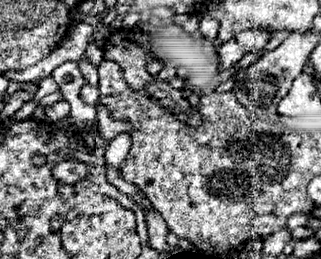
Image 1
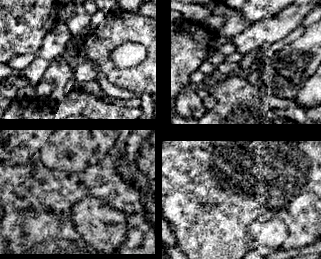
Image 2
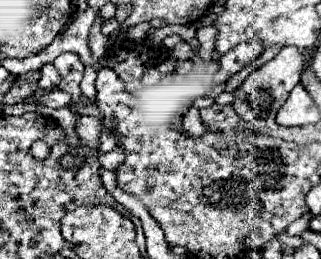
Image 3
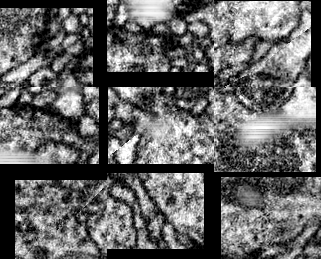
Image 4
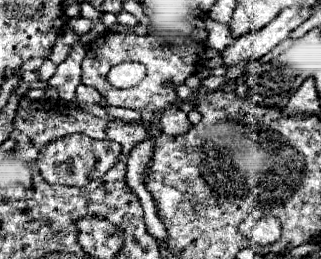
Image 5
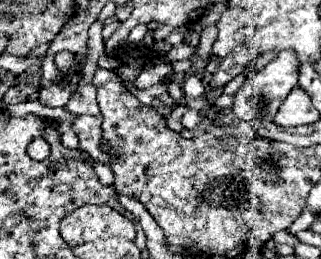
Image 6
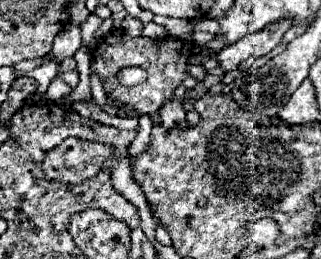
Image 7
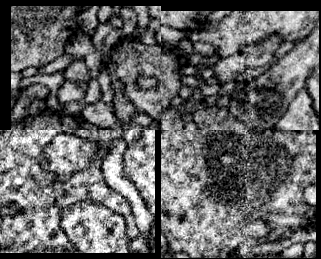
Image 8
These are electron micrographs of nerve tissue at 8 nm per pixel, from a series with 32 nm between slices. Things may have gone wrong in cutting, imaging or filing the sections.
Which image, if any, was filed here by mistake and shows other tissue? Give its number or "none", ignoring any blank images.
none

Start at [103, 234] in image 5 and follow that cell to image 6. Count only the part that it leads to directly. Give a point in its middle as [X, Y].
[92, 232]

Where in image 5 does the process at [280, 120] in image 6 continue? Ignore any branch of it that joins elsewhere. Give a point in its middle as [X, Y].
[305, 101]

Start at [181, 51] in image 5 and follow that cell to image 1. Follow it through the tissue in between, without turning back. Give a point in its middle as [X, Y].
[132, 49]

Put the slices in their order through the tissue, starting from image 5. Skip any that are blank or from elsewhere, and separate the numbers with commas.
5, 2, 7, 8, 4, 1, 3, 6

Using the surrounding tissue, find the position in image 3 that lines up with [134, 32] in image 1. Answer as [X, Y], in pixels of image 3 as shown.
[133, 42]

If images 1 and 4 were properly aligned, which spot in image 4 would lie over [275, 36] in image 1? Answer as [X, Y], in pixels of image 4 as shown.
[255, 52]

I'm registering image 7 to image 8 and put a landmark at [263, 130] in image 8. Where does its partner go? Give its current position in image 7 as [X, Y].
[269, 132]

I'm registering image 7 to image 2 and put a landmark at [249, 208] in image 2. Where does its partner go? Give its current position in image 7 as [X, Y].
[242, 206]

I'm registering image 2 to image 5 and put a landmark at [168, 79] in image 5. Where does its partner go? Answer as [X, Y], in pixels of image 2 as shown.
[183, 64]

